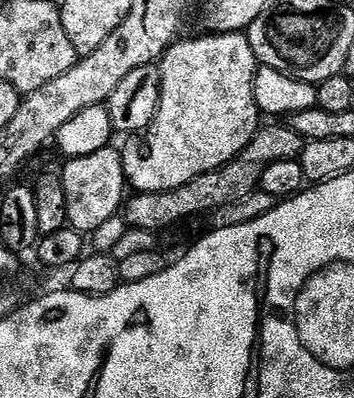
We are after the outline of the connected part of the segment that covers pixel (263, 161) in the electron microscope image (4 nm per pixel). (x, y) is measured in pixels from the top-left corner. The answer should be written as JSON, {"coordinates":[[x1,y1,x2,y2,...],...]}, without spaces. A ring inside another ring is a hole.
{"coordinates":[[261,125,256,134,242,148,242,152,234,160,222,164,222,168,202,172,202,176,194,176,190,184,182,184,182,188,174,188,166,192,136,192,125,201,122,207,122,218,134,230,147,234,159,235,160,230,168,230,179,224,183,218,196,218,199,214,211,215,217,210,226,208,226,204,234,204,250,196,259,187,262,172,270,168,270,164,278,164,278,160,297,160,304,150,305,139,294,132,291,125]]}

